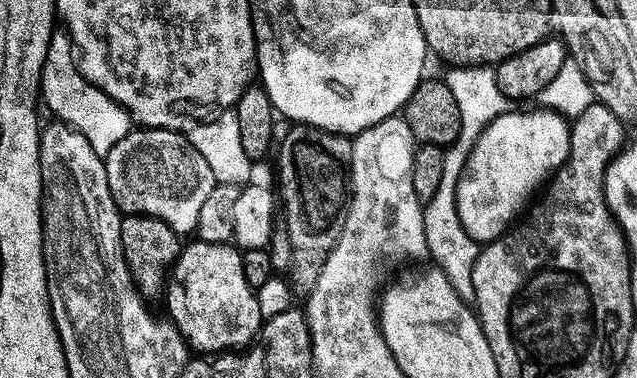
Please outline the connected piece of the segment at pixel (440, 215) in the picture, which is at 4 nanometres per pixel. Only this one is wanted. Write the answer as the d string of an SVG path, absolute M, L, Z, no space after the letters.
M457 66L449 68L444 75L446 86L455 96L456 105L460 108L460 135L452 145L443 150L444 159L443 178L440 179L439 190L432 199L423 204L425 225L425 239L427 252L448 275L453 289L460 295L462 301L470 303L475 297L475 288L472 287L472 267L479 257L481 244L472 239L464 231L460 223L458 208L455 203L455 191L458 189L459 179L466 169L467 160L483 130L500 114L509 112L510 101L500 91L495 74L487 66Z

